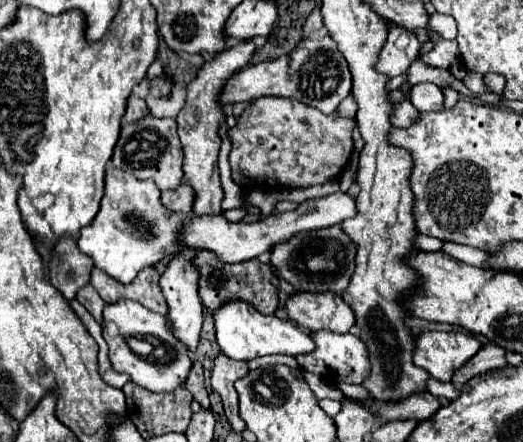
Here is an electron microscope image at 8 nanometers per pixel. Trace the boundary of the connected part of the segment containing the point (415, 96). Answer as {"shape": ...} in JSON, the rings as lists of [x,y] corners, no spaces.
{"shape":[[[423,82],[423,84],[415,84],[411,88],[411,96],[409,100],[415,104],[415,108],[419,108],[421,112],[439,112],[443,110],[443,102],[445,96],[441,92],[439,86]]]}

